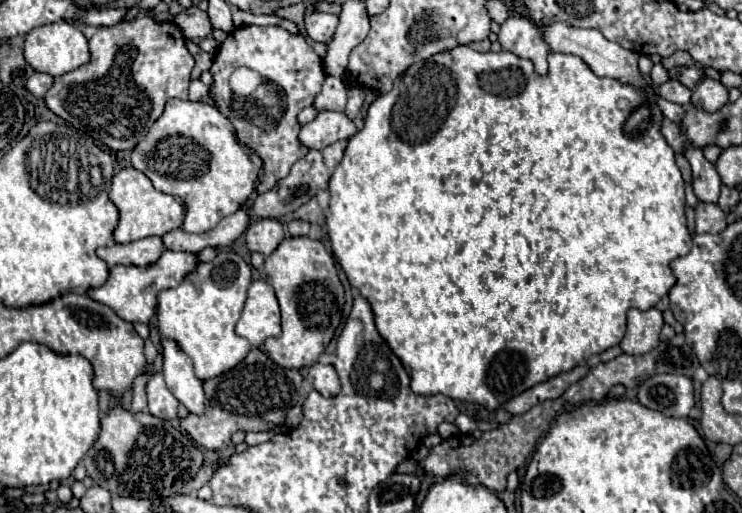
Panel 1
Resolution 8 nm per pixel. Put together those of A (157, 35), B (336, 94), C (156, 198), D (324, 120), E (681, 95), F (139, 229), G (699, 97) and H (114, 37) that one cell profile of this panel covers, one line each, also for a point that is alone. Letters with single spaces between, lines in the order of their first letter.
A H
B
C F
D
E
G

